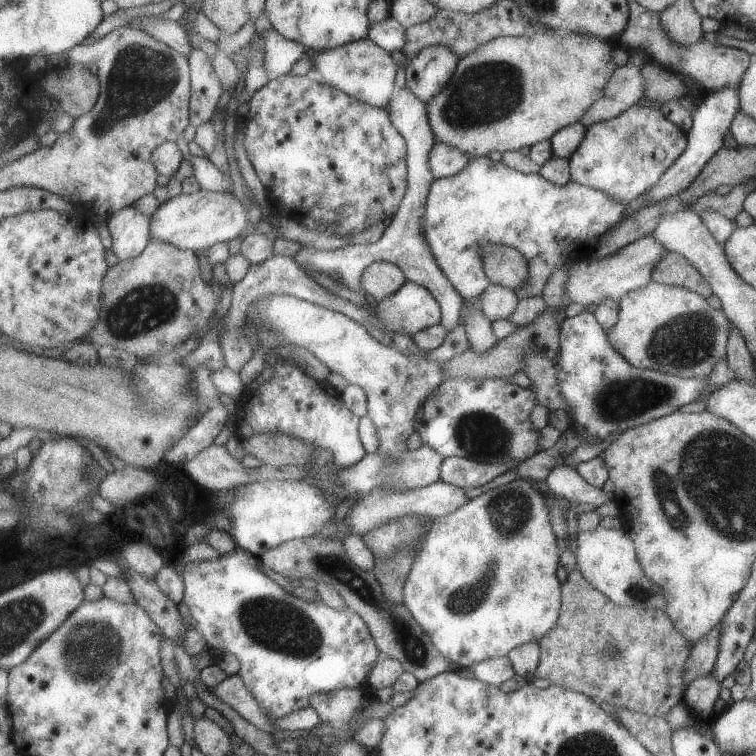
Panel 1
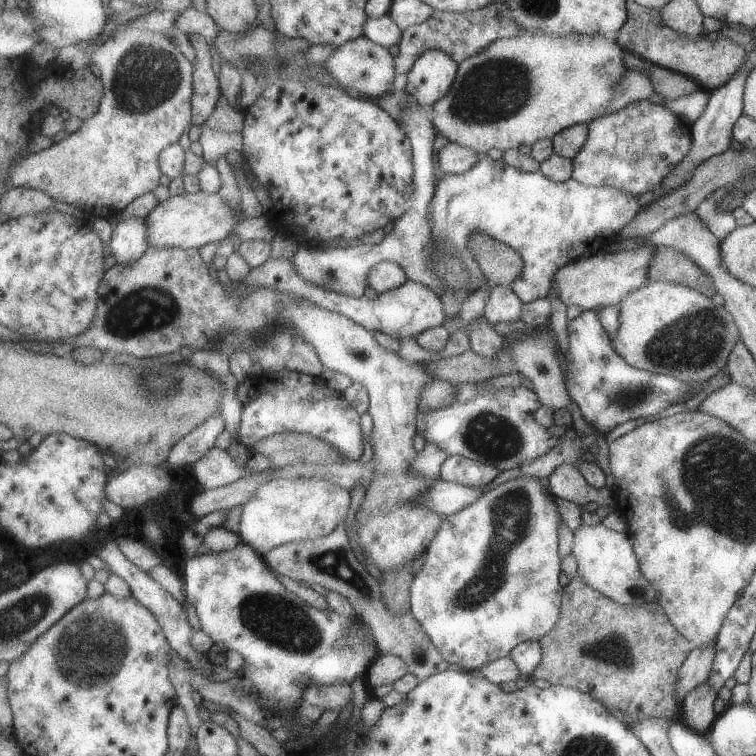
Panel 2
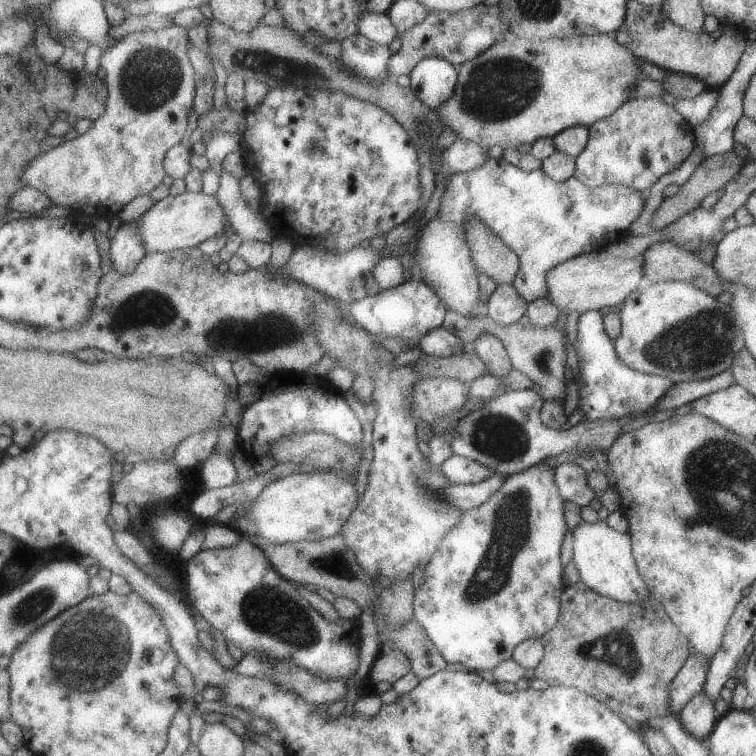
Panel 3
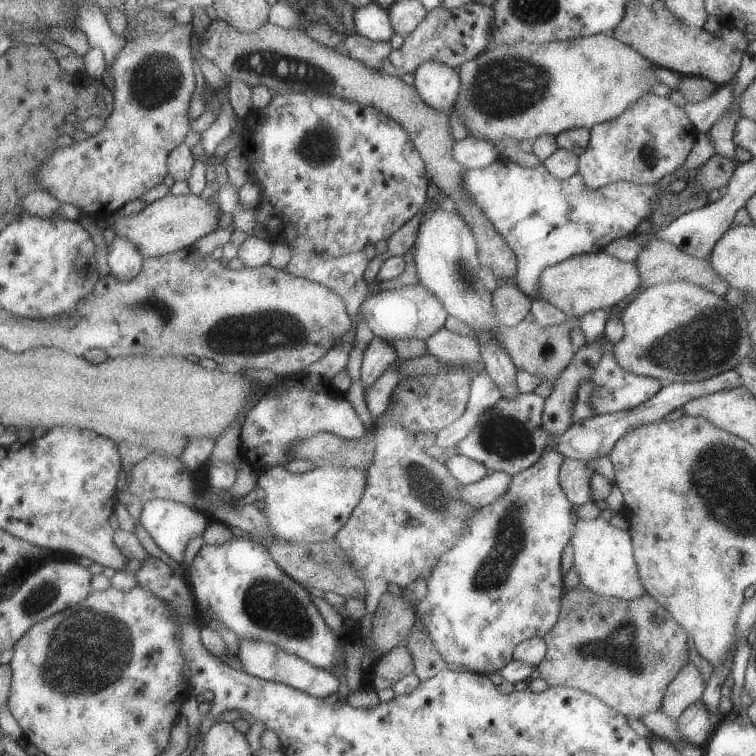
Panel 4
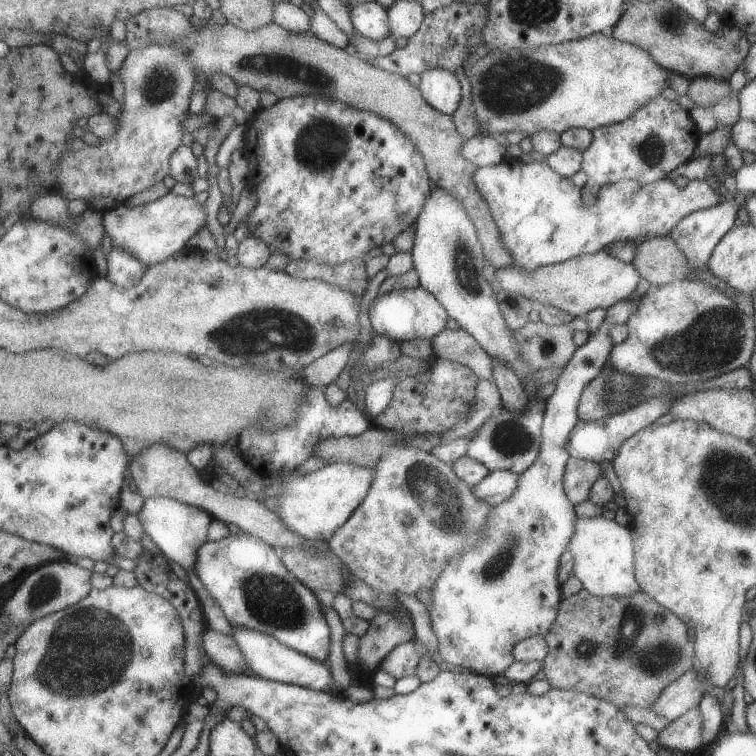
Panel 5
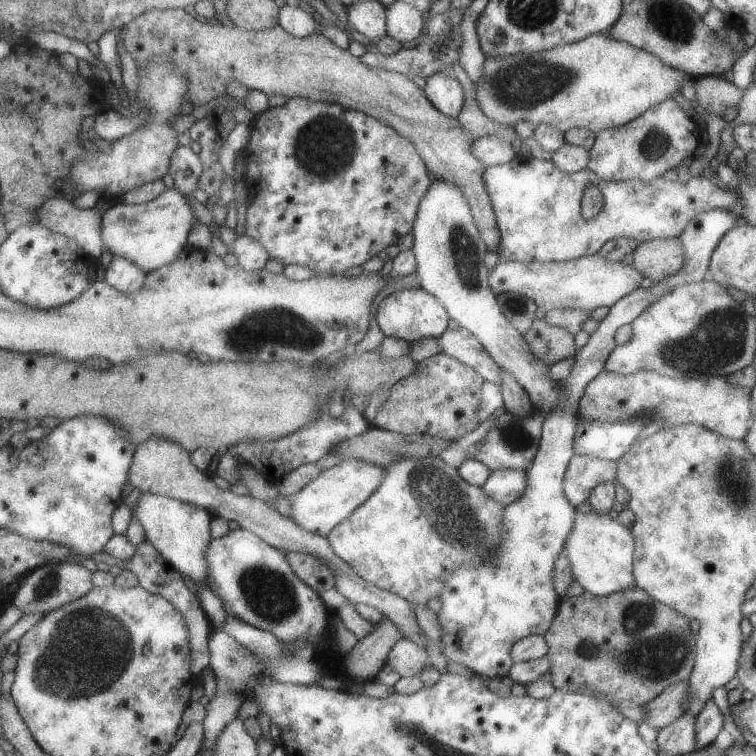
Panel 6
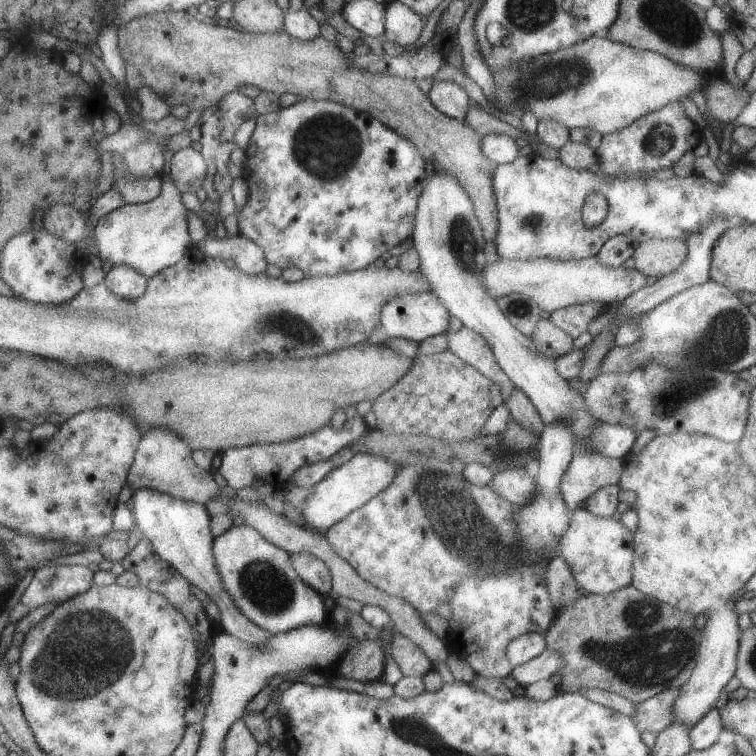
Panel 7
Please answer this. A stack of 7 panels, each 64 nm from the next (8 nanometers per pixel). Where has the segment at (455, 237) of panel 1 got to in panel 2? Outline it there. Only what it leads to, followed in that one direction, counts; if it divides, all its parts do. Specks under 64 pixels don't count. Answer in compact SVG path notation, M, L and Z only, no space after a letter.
M482 153L482 160L476 168L460 174L446 174L437 184L436 198L433 202L433 234L444 246L454 246L454 256L462 258L464 266L472 276L472 292L480 290L486 284L487 276L476 260L475 252L470 245L471 237L476 232L488 232L516 249L523 257L524 268L519 278L510 286L523 303L539 298L548 298L555 273L569 261L593 255L614 243L622 228L630 224L643 208L638 197L624 194L608 186L590 186L574 179L562 183L550 180L540 171L523 173L520 169L508 165L503 159L494 160L488 153Z

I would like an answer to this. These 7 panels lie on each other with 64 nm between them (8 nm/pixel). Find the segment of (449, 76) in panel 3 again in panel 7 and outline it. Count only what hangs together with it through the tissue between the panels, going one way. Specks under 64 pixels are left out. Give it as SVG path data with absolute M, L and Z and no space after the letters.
M435 82L429 94L436 106L448 116L465 120L470 110L470 94L467 88L455 82Z

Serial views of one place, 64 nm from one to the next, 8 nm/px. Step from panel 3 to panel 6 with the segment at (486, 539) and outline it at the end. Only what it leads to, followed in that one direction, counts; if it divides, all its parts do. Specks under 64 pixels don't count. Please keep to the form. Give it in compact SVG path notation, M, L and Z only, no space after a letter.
M710 210L700 216L694 216L684 232L680 233L679 239L685 252L684 264L680 270L666 280L654 284L652 287L636 289L624 298L621 298L610 307L610 312L600 321L598 330L590 335L588 343L577 348L574 355L574 364L568 378L561 384L563 395L560 396L560 402L556 404L554 411L550 412L544 418L541 437L538 440L539 452L534 457L534 465L526 471L526 490L522 492L516 502L505 505L503 526L503 543L500 548L486 560L484 564L476 566L464 566L458 568L452 578L448 580L446 592L440 599L443 607L439 614L439 621L442 625L442 653L448 660L460 662L464 666L471 668L475 674L482 675L485 678L501 679L510 674L511 667L514 666L514 658L511 656L511 648L519 640L526 636L540 635L546 636L550 630L555 616L559 612L559 595L555 591L554 574L556 560L560 554L564 554L564 542L570 534L574 516L577 510L568 502L564 496L564 477L567 471L570 459L574 456L574 437L576 428L582 421L579 417L579 400L584 394L586 385L592 382L600 372L604 371L604 364L610 356L613 348L616 348L615 334L620 325L631 324L640 316L644 310L648 310L654 302L658 302L666 292L672 292L674 288L682 284L692 284L702 282L709 278L709 266L716 245L732 227L735 227L740 221L737 220L732 212L726 210Z

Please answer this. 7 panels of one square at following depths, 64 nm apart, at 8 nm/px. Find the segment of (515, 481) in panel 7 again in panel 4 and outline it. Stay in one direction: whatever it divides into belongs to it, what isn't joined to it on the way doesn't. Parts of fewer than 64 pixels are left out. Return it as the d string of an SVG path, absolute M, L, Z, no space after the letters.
M493 471L490 476L476 484L464 485L462 498L470 502L476 508L484 508L496 504L502 494L506 494L508 486L512 482L512 476L502 471Z

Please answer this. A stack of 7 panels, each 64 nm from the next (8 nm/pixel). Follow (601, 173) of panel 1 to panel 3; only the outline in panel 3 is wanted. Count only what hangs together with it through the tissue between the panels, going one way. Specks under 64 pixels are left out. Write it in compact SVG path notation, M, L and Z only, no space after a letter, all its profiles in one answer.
M661 97L630 99L628 102L624 102L622 108L618 108L612 116L598 120L588 129L588 142L576 153L575 177L592 188L620 184L633 188L633 190L640 190L645 194L664 174L680 167L693 152L696 144L695 128L680 112L676 112L673 105L665 103Z

